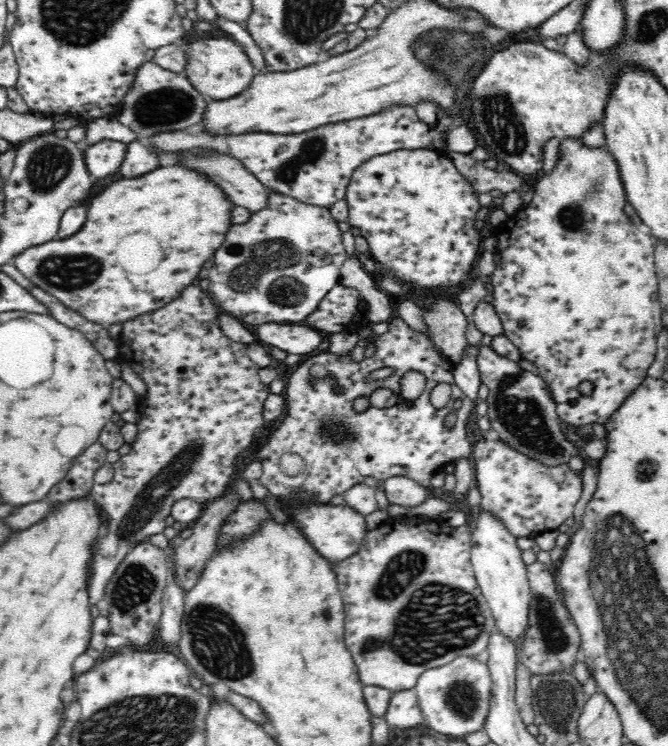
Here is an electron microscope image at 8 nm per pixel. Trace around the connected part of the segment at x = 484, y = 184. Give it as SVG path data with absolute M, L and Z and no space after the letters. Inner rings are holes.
M451 154L454 166L470 182L472 188L478 192L499 190L508 193L512 190L522 190L522 178L513 171L498 171L484 165L484 161L477 160L471 154Z

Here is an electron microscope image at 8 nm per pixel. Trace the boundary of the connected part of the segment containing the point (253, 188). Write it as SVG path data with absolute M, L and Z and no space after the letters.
M217 152L215 157L186 160L184 166L208 174L226 192L233 204L251 213L267 207L269 190L240 161L226 153Z

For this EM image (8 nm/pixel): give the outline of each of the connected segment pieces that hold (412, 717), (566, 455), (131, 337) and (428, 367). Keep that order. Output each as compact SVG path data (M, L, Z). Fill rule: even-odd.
M413 689L393 693L384 719L390 728L425 728L425 719Z
M490 345L480 346L476 362L481 384L489 388L487 413L492 421L491 430L498 432L499 440L546 466L558 467L567 464L573 456L581 457L579 449L562 434L554 397L540 375L522 369L518 361L500 355Z
M190 285L188 288L183 288L178 298L171 300L166 306L162 306L158 310L144 312L140 316L134 316L134 318L127 320L123 324L122 332L116 338L119 342L120 357L146 383L146 394L138 407L140 415L140 421L137 423L138 438L132 444L132 451L127 456L122 456L118 462L113 464L114 480L110 484L95 484L94 488L92 488L92 494L89 497L90 501L98 504L100 510L102 510L102 524L100 524L98 536L94 540L94 548L92 548L93 558L88 565L88 582L86 582L86 585L88 585L88 600L91 605L98 604L100 599L103 598L106 585L110 582L112 575L116 572L119 565L124 562L124 558L130 554L134 545L148 540L148 537L153 534L163 532L166 517L170 514L173 504L177 500L191 498L205 505L208 501L212 501L216 497L220 498L228 492L228 484L236 476L236 460L238 460L238 456L252 445L252 442L254 442L254 432L265 424L264 417L262 417L262 406L270 394L269 385L260 381L260 377L258 377L260 367L250 359L248 345L242 342L234 342L222 332L222 329L216 323L216 316L218 316L219 311L220 309L207 292L202 291L198 286Z
M399 316L388 322L388 330L377 335L374 341L374 354L366 356L360 361L352 357L352 353L334 354L330 351L318 352L295 367L285 388L286 409L282 422L272 432L268 442L258 451L258 459L262 466L260 483L277 498L298 497L314 503L327 504L333 496L343 495L352 486L364 484L367 476L373 476L382 484L387 478L393 476L408 477L418 482L423 488L431 486L431 478L434 474L444 471L444 468L462 458L467 458L472 452L472 444L468 440L468 418L472 416L472 410L476 403L455 383L454 369L456 363L446 360L439 355L434 348L434 343L426 335L416 332L408 326ZM320 364L326 368L326 376L323 378L310 375L310 368ZM390 367L392 374L386 378L369 378L369 374L381 368ZM417 370L427 376L427 385L424 392L416 400L402 400L401 403L390 408L378 409L369 406L364 411L354 409L354 400L360 397L368 397L376 388L389 388L399 394L400 378L404 372ZM440 382L450 383L452 393L449 403L442 409L436 409L430 403L430 393ZM456 414L456 423L446 425L446 416Z

